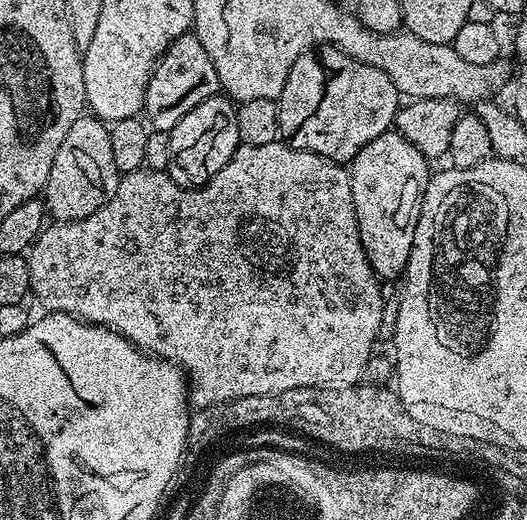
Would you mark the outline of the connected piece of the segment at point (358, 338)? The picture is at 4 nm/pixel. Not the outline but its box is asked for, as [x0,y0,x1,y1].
[27,142,384,409]

